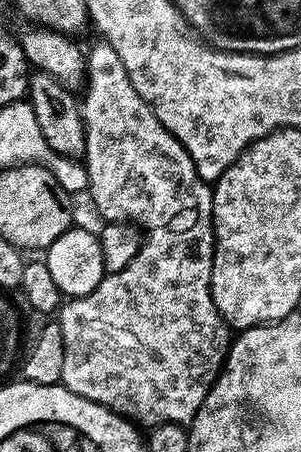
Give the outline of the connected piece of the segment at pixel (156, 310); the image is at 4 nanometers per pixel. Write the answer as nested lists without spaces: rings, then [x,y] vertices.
[[[96,42],[91,49],[85,52],[85,87],[81,92],[81,107],[83,110],[83,125],[85,126],[85,163],[87,165],[87,192],[95,203],[97,211],[103,215],[104,221],[126,220],[135,225],[141,233],[141,243],[133,262],[125,266],[125,270],[113,272],[103,277],[102,282],[92,293],[85,297],[68,299],[60,307],[57,313],[57,322],[61,326],[63,345],[65,346],[65,366],[63,367],[62,385],[73,394],[81,398],[89,398],[101,406],[105,406],[110,412],[131,421],[136,426],[154,426],[156,424],[182,424],[190,425],[191,419],[197,414],[201,402],[209,394],[214,386],[215,379],[219,377],[219,369],[223,367],[223,361],[229,347],[229,329],[227,323],[221,318],[217,306],[211,297],[211,267],[213,266],[213,254],[215,253],[215,228],[211,225],[211,211],[213,202],[211,194],[212,185],[202,180],[179,142],[167,130],[161,126],[161,122],[153,114],[153,110],[137,94],[133,82],[129,82],[129,74],[117,58],[117,50],[113,46]]]

